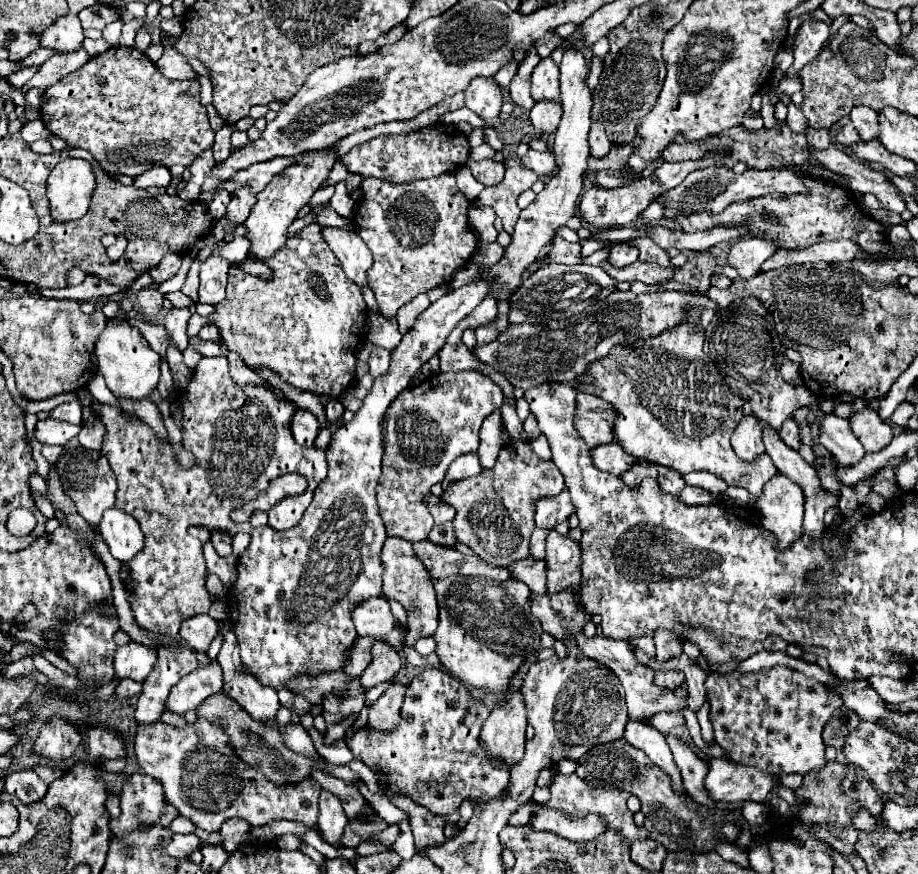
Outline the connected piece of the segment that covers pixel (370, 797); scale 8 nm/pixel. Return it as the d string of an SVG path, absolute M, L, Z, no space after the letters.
M362 782L358 786L358 790L388 825L399 824L404 819L408 820L406 813L392 804L386 795L373 794Z

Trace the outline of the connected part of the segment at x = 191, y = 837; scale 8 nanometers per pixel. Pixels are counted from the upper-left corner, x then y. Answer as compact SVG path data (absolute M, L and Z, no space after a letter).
M175 834L171 844L165 846L165 852L173 858L185 858L201 848L203 848L203 842L195 834Z

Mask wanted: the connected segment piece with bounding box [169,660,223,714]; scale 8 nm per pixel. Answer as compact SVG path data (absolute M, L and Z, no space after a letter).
M211 660L207 666L195 668L191 674L183 676L169 694L169 710L183 714L195 710L211 694L217 694L223 686L223 674L217 660Z

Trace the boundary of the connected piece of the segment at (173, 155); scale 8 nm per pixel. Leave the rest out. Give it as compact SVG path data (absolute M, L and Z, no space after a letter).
M111 46L107 52L93 56L85 66L61 78L41 100L41 120L57 138L65 140L69 148L83 148L93 154L101 170L107 174L141 176L151 166L189 166L199 152L213 146L215 132L209 126L207 110L199 104L197 80L169 80L157 66L137 48Z

